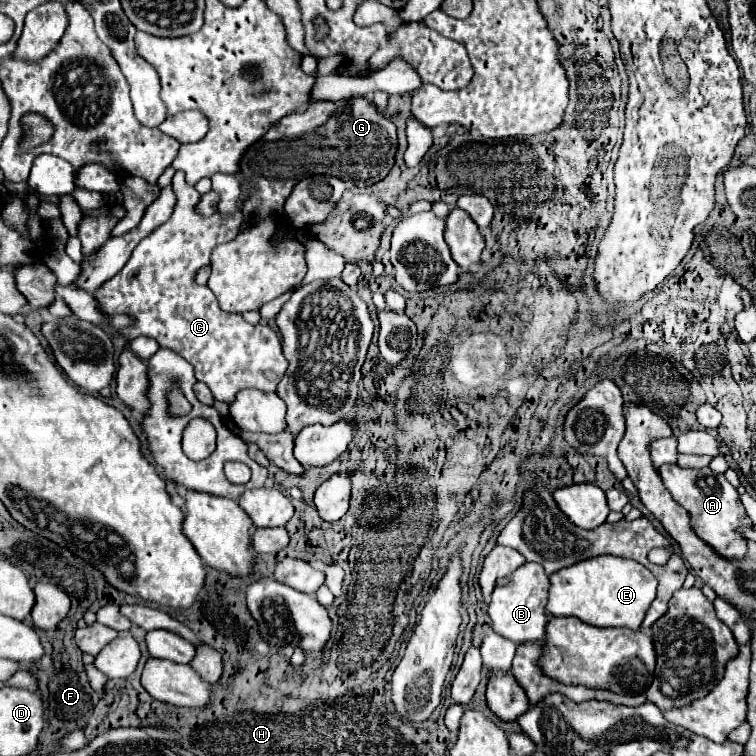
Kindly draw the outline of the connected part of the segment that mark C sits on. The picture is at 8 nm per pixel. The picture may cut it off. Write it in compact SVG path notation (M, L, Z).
M176 170L172 178L172 186L176 192L176 206L170 220L158 226L150 236L146 236L134 248L128 264L114 278L104 282L100 290L94 292L96 300L100 300L100 308L104 308L104 312L108 314L124 312L136 318L136 326L122 330L126 340L134 340L136 336L150 336L162 348L170 348L176 354L180 354L184 360L188 360L194 366L196 378L212 390L216 400L232 404L232 398L242 388L258 388L262 392L274 392L276 384L282 380L288 368L288 360L284 358L280 338L276 336L276 332L270 326L248 324L240 314L224 312L218 306L218 300L208 286L194 284L196 270L210 264L212 248L232 240L238 234L238 226L242 224L242 212L238 210L232 216L214 214L212 218L202 218L194 212L194 206L200 200L200 194L194 190L194 186L188 186L184 182L184 172Z

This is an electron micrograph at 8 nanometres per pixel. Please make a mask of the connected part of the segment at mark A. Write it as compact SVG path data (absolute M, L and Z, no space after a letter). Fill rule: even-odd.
M664 464L660 466L660 476L664 486L670 490L672 498L678 500L678 504L682 504L690 512L692 528L694 532L700 532L702 540L706 540L724 558L744 558L746 540L734 530L738 526L748 526L752 522L744 512L740 494L730 482L726 482L722 474L714 474L710 468L696 470L696 468L680 468L676 464Z

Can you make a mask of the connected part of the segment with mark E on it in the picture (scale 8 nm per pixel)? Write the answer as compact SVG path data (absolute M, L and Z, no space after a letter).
M602 554L550 574L546 608L552 616L576 616L592 626L624 626L638 630L650 602L656 596L656 586L658 580L644 564L622 556Z

